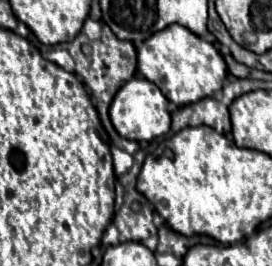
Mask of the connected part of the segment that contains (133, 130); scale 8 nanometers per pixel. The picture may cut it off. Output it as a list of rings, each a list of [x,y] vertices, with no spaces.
[[[132,78],[128,80],[118,94],[112,100],[110,106],[110,120],[114,124],[114,128],[118,130],[118,134],[122,138],[128,140],[152,140],[158,138],[162,134],[166,134],[170,130],[170,112],[168,112],[168,100],[164,98],[164,94],[158,90],[158,86],[154,86],[152,82],[148,82],[146,78]]]

